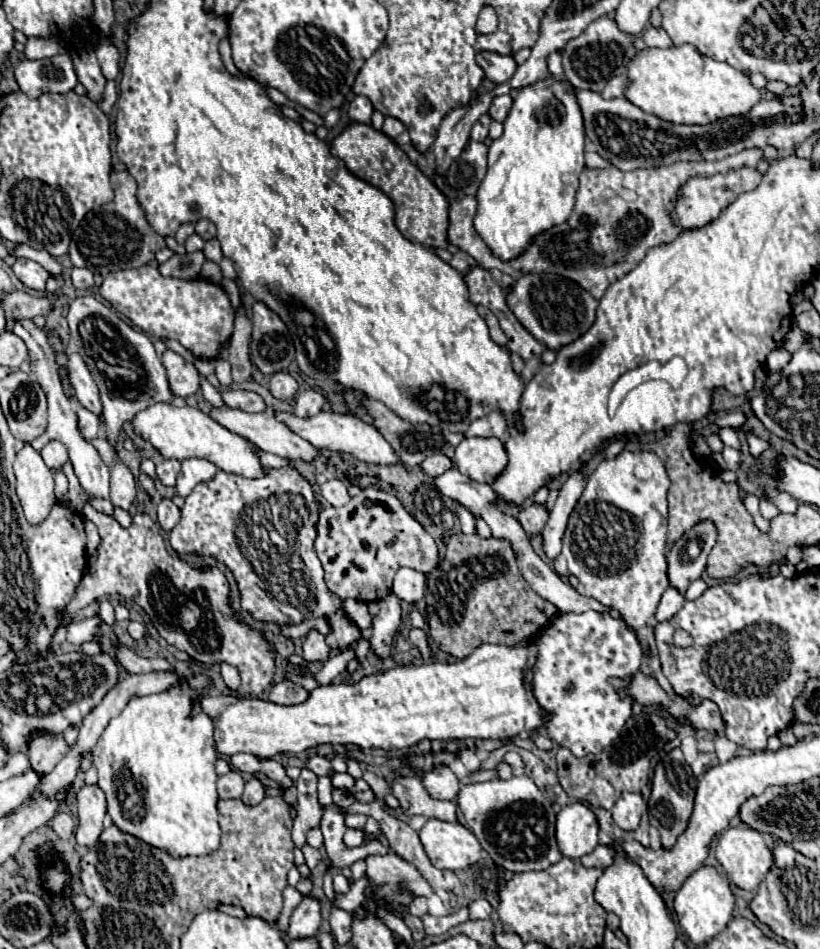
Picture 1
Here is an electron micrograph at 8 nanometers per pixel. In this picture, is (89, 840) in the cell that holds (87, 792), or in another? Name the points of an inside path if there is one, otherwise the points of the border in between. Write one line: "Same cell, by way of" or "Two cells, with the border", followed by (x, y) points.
Same cell, by way of (88, 819)

